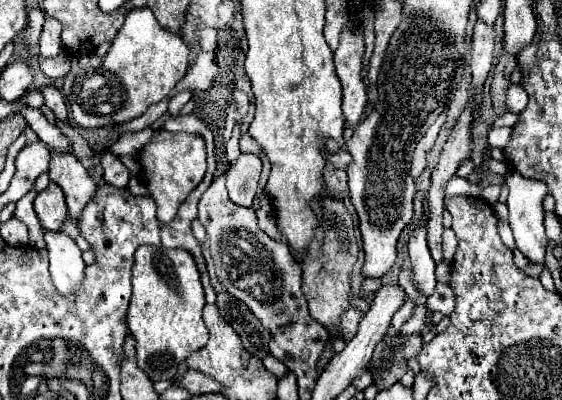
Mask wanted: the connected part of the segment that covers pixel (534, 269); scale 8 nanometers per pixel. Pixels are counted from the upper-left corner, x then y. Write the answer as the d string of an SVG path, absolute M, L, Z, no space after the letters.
M513 250L513 254L515 254L515 264L517 264L517 268L519 268L523 274L527 274L527 276L531 276L531 278L539 278L539 274L541 274L541 270L543 270L543 264L529 264L529 262L521 256L521 252L517 252L517 250Z

